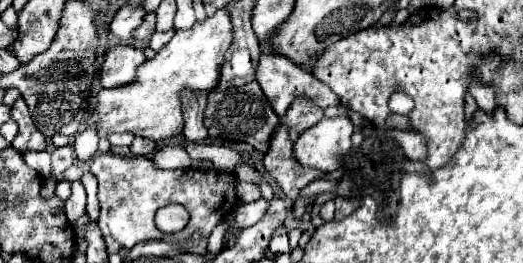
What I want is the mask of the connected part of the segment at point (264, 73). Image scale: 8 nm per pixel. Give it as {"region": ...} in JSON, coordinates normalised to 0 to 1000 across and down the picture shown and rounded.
{"region":[[[503,202],[495,255],[491,255],[491,308],[503,338],[503,354],[511,361],[518,407],[526,414],[526,430],[533,445],[545,437],[545,422],[553,414],[556,384],[564,376],[564,361],[583,361],[591,376],[598,376],[614,414],[625,414],[633,399],[648,399],[648,369],[610,300],[602,300],[591,270],[576,262],[568,240],[560,240],[553,217],[545,209],[530,209],[530,202]]]}

